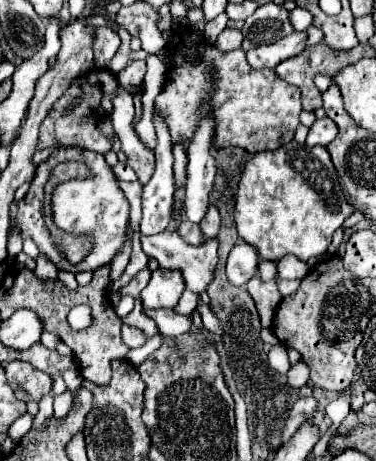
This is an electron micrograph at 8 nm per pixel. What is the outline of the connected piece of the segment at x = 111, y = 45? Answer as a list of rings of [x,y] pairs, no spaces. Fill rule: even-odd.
[[[109,27],[95,29],[93,55],[95,55],[95,65],[97,67],[107,67],[111,57],[117,53],[119,47],[121,47],[121,39],[113,29],[109,29]]]

